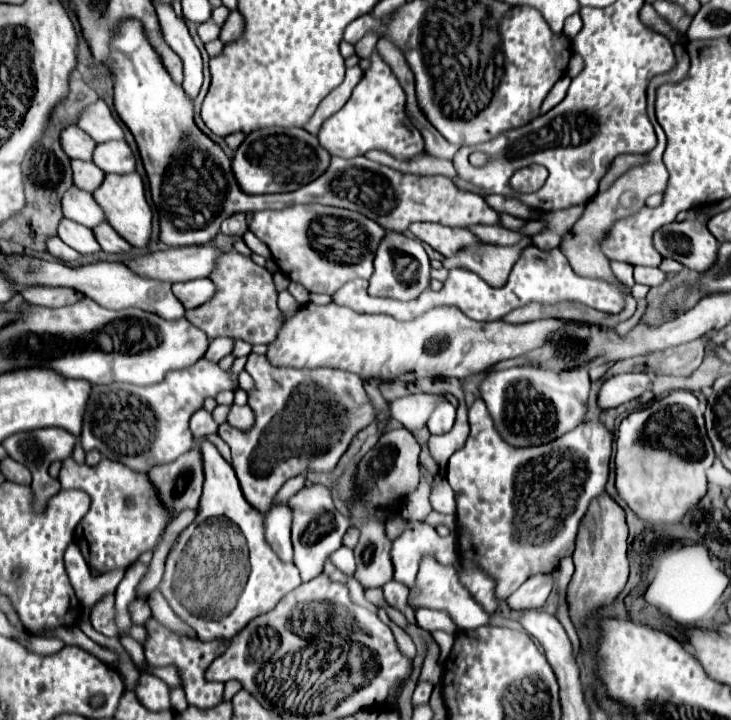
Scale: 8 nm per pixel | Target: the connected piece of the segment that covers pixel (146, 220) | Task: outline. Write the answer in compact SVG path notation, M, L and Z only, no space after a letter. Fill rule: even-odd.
M133 172L131 176L107 176L107 180L103 180L103 184L99 186L99 192L95 192L93 196L99 202L99 206L107 212L107 220L119 232L119 236L123 236L135 248L149 246L153 212L145 198L143 180L137 172Z

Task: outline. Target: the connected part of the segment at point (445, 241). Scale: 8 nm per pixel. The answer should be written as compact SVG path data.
M411 224L409 228L415 238L427 242L433 250L443 256L453 256L463 246L475 246L480 240L469 230L463 228L447 228L441 224Z

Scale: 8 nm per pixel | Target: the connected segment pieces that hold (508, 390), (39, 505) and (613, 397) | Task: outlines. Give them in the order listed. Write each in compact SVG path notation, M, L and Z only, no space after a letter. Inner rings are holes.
M515 366L501 372L489 372L481 380L479 392L497 432L507 444L517 448L541 446L543 434L545 444L549 444L585 422L589 400L587 370L589 368L579 368L579 372L555 374L537 366Z
M39 428L39 430L33 430L33 432L21 432L21 434L9 436L3 442L7 454L13 460L25 464L33 474L31 488L33 488L33 496L35 496L35 500L33 500L33 510L35 512L41 514L45 510L45 506L47 506L47 500L56 495L61 488L59 481L47 481L47 468L51 466L51 462L65 460L67 456L71 456L75 444L77 444L77 438L71 432L63 430L63 428Z
M631 372L631 374L617 374L603 382L599 392L599 406L603 410L621 406L629 400L639 398L643 392L647 392L651 386L651 378L643 372Z

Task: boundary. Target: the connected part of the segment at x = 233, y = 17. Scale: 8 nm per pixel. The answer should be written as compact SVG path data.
M233 10L231 14L229 14L229 18L227 18L227 22L223 24L223 28L221 28L221 42L223 44L231 44L231 42L235 42L235 40L239 40L241 38L241 34L243 34L243 16L237 12L237 10Z

